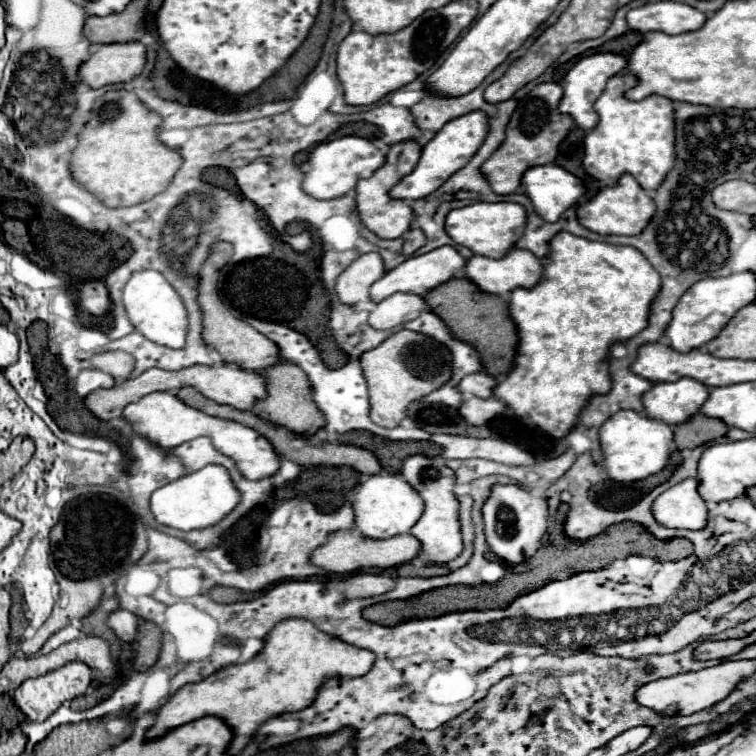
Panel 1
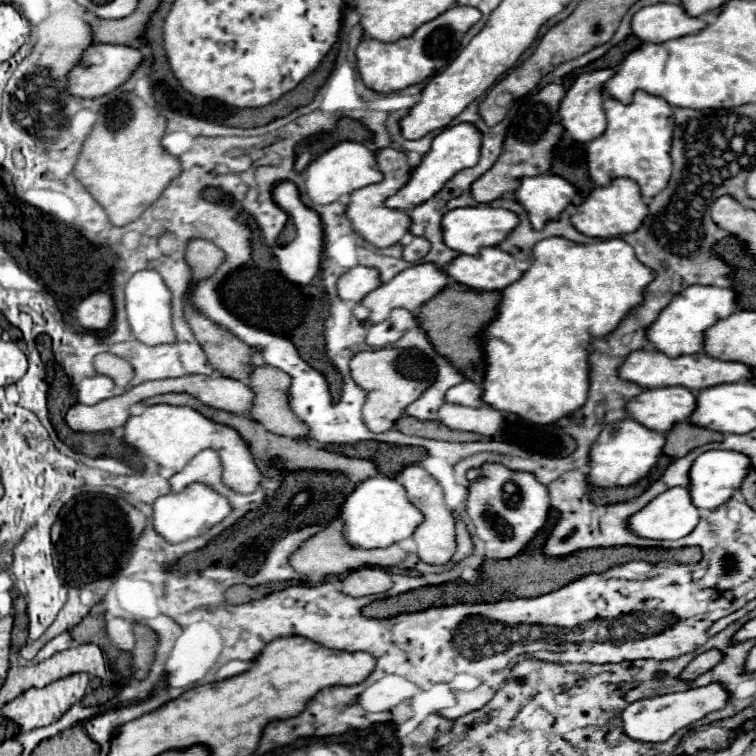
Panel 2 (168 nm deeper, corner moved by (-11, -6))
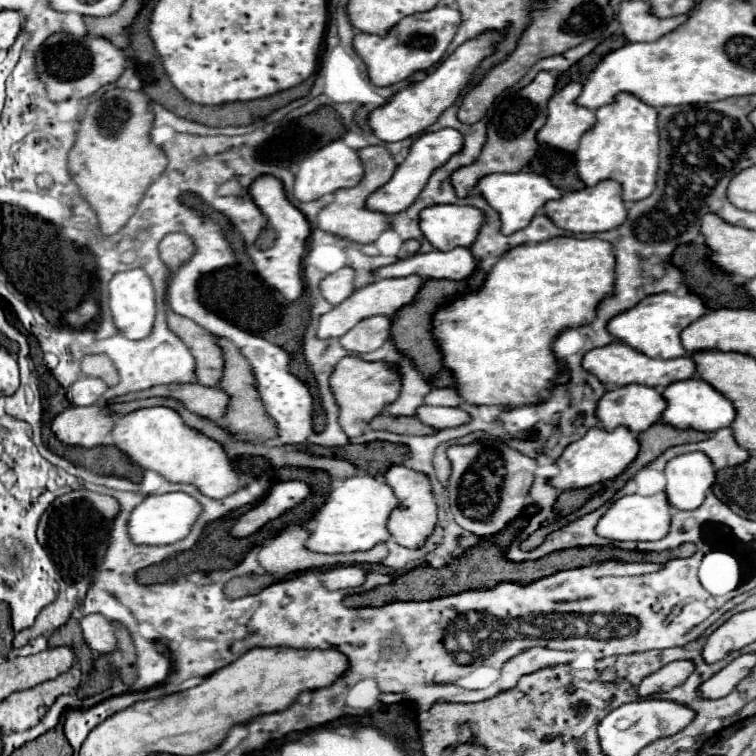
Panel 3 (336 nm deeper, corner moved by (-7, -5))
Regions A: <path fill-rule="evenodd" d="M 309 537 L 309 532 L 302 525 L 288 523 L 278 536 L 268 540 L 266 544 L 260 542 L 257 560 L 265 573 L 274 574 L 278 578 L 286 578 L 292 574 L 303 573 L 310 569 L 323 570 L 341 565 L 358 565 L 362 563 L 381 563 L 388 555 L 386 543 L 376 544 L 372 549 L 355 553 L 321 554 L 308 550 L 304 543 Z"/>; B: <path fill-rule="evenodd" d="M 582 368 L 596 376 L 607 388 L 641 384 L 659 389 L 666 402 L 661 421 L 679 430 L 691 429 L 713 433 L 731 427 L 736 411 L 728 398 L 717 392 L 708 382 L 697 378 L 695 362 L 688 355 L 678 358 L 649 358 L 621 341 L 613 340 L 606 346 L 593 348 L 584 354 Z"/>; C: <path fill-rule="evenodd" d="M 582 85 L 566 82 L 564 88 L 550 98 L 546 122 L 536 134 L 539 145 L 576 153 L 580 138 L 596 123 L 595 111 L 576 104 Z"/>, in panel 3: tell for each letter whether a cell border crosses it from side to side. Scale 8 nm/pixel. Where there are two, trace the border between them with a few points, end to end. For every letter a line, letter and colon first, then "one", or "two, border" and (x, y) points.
A: one
B: two, border (696, 377), (672, 381), (660, 390)
C: one

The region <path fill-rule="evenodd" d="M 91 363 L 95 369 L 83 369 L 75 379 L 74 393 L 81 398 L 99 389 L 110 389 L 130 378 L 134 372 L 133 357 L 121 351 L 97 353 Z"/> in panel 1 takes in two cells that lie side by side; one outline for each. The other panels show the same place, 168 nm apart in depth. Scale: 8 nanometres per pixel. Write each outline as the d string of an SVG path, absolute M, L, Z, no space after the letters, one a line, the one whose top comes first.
M105 351L105 353L97 353L91 359L93 367L108 373L113 377L115 383L127 380L134 372L134 360L129 353L121 351Z
M83 369L75 379L75 391L79 397L85 398L89 393L99 389L110 389L116 385L113 377L99 369Z

